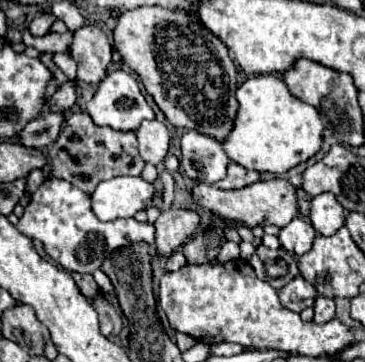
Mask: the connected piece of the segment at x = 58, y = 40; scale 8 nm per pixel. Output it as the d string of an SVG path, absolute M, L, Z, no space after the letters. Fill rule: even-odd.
M24 30L22 38L24 38L24 46L34 46L38 52L68 52L70 50L70 40L72 40L72 32L64 32L64 34L48 32L46 36L36 38L28 30Z

